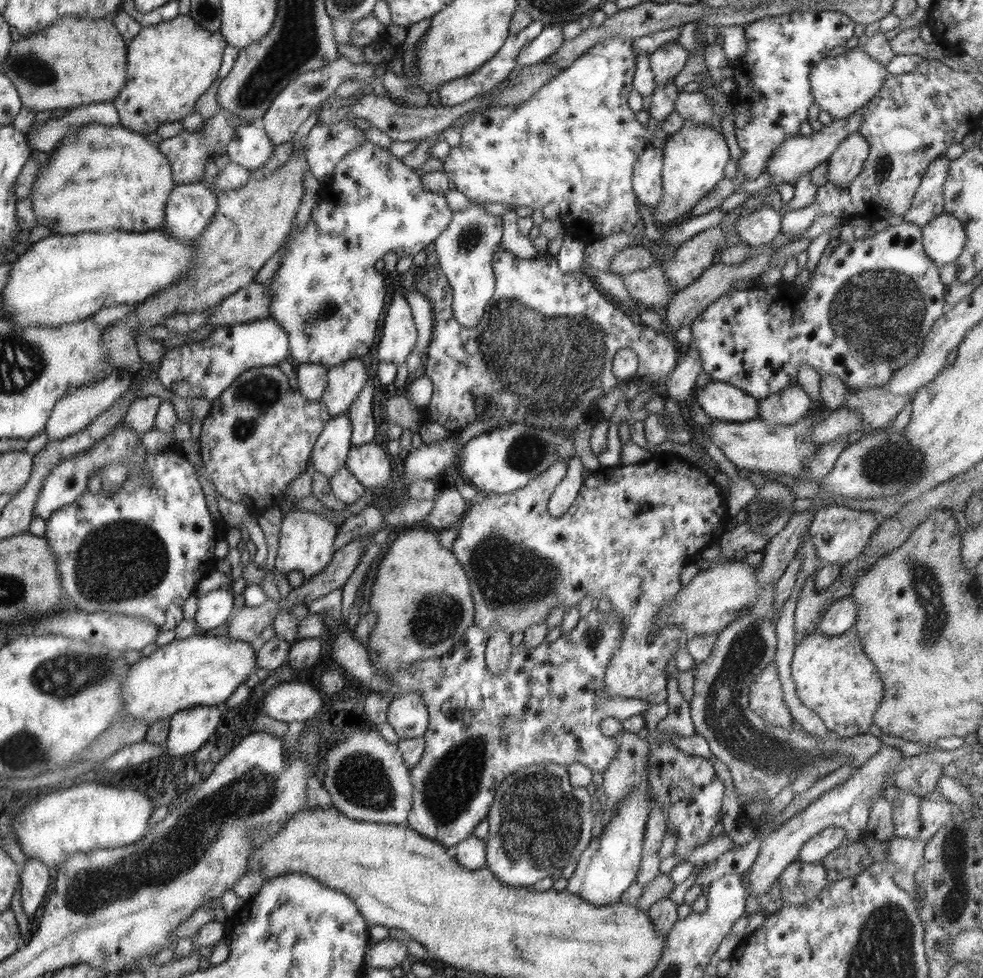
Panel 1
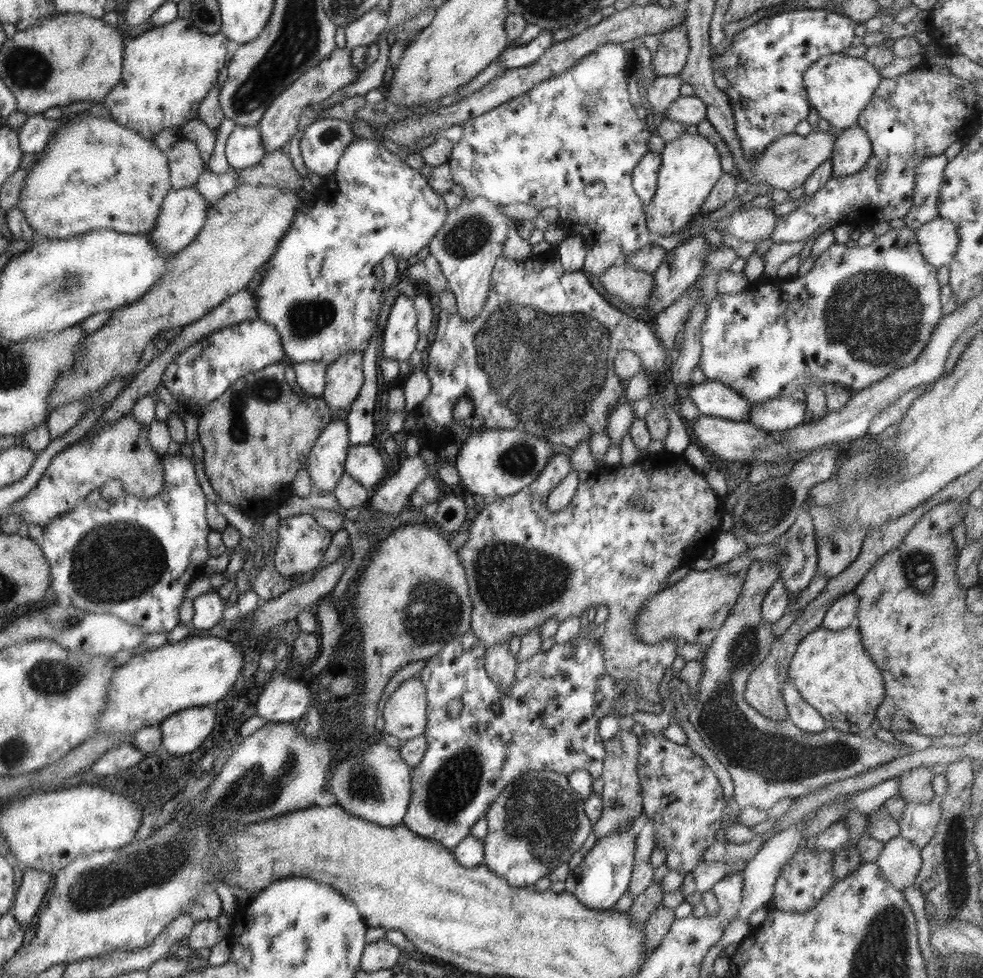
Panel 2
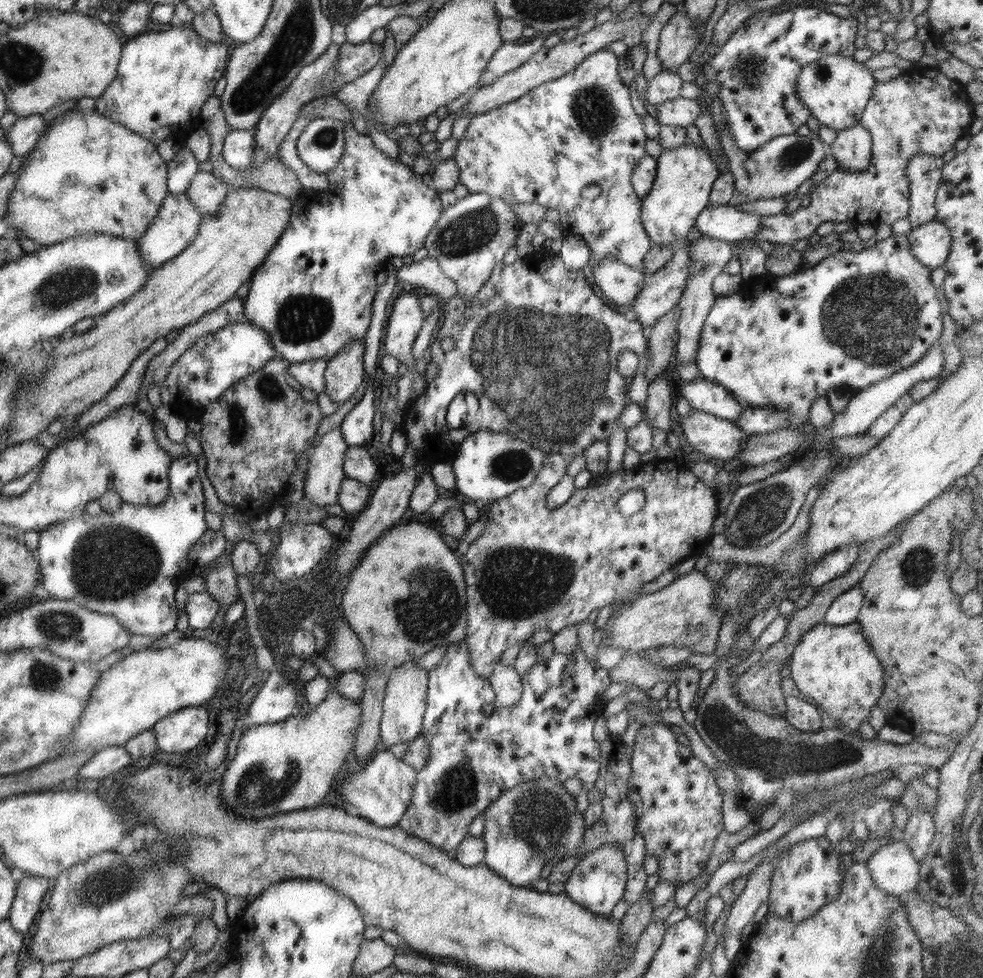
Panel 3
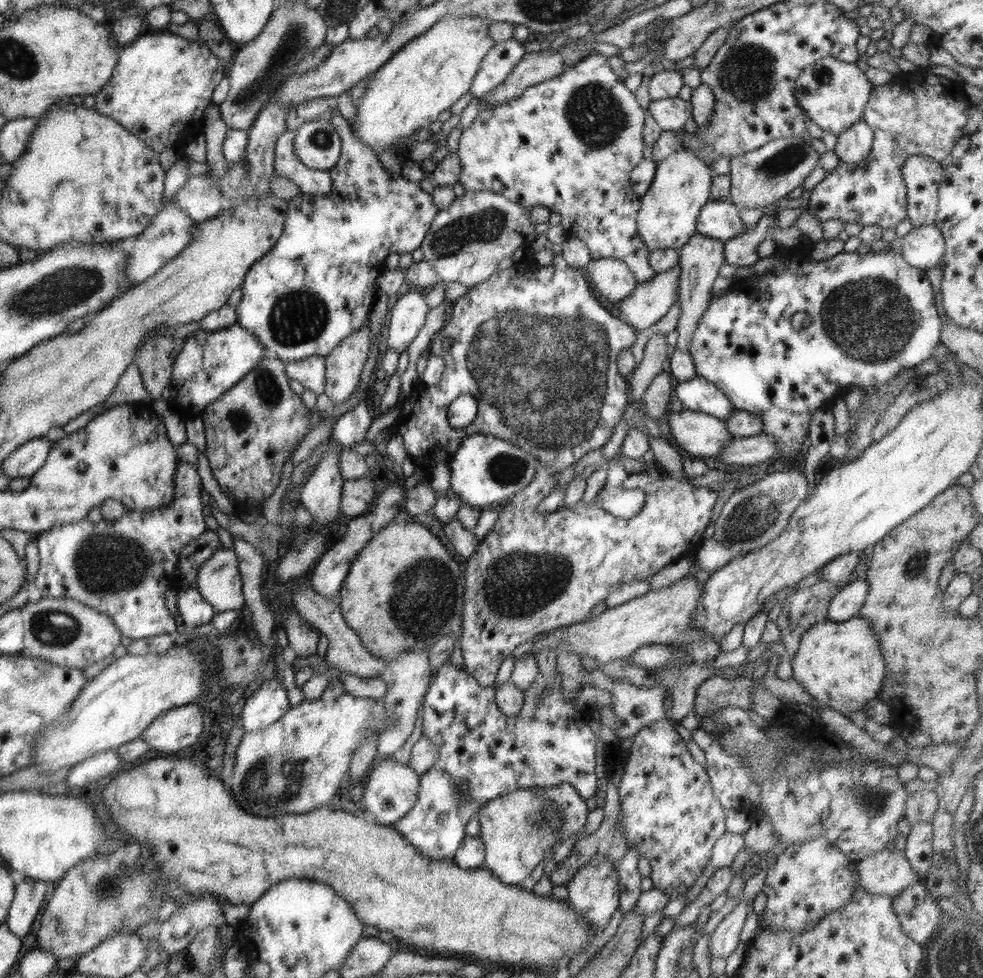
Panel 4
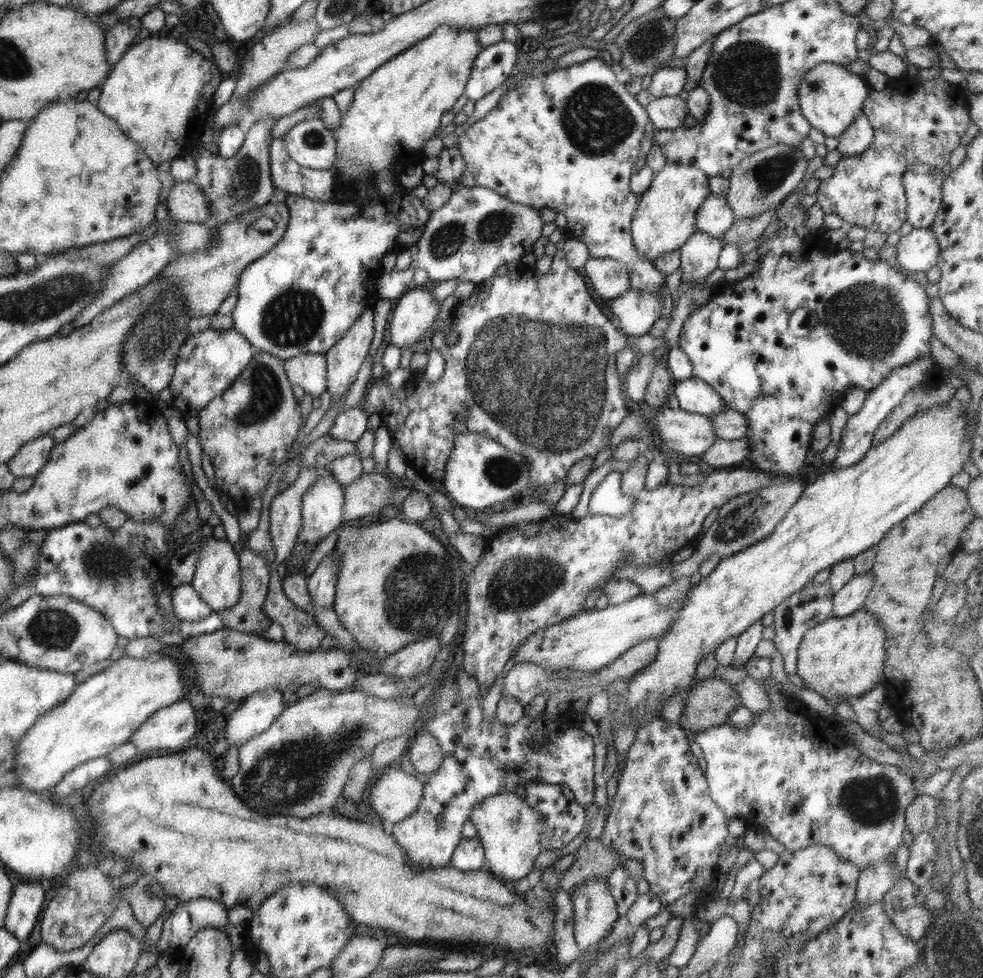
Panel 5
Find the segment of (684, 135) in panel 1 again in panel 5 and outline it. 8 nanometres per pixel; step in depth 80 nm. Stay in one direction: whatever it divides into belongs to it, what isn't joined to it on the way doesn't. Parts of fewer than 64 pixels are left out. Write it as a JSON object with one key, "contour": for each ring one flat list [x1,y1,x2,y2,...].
{"contour":[[666,162,664,168,654,174,650,188,639,197,631,222,631,235,639,254,653,263,659,256,679,251,697,230,696,211,710,194,709,178,700,169]]}

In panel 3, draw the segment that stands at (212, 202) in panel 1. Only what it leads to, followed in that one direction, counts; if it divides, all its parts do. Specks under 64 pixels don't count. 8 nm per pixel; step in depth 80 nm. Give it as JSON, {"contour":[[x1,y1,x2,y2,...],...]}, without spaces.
{"contour":[[185,192,167,196,160,208,160,214,153,220,149,230,137,239,137,246,139,246,137,249,141,252,143,266,157,269,169,260,177,258,197,238,201,220,202,214,197,211,196,205,189,196,185,195]]}

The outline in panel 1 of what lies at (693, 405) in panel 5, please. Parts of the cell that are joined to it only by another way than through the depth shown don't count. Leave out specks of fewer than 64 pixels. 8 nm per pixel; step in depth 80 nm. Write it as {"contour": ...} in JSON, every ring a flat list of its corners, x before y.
{"contour":[[712,380,706,386,697,387,695,401,710,418,726,422,754,420,758,414,758,398,720,381]]}

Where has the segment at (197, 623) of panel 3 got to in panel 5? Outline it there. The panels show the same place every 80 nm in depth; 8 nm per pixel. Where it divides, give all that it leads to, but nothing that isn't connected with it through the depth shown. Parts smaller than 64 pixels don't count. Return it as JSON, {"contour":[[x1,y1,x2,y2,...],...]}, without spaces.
{"contour":[[190,584,172,587,170,596,173,612,181,621,196,622,212,614,213,609]]}

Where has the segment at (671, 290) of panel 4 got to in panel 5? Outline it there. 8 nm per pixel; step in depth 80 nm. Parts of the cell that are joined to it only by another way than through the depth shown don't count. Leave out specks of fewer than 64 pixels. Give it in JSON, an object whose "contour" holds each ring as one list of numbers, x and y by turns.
{"contour":[[630,290,622,296,608,300,607,306,614,318,618,318,619,329,627,336,642,336,650,332,654,322,660,318,662,300,657,292]]}

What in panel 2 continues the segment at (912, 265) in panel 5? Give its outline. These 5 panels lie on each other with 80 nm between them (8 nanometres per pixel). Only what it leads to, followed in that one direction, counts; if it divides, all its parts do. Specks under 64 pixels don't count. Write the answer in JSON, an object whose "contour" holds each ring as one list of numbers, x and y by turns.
{"contour":[[935,218,915,229,915,237,922,256,936,269,947,266,958,250,957,228,945,218]]}

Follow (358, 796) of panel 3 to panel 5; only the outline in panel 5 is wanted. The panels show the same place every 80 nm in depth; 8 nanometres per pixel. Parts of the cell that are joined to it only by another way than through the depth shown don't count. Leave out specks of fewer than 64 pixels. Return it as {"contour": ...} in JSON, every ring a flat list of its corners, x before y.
{"contour":[[403,769,383,770,370,788,370,804,382,820,402,822,414,814,423,799,423,782]]}

